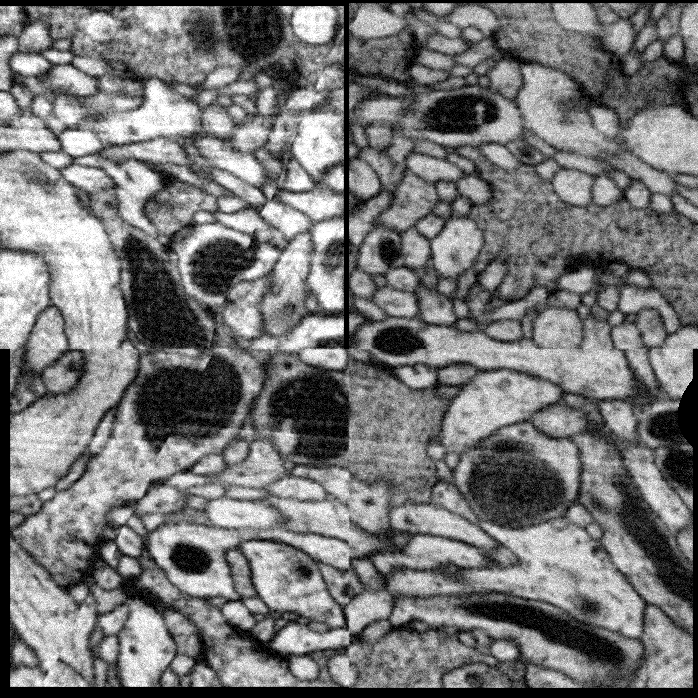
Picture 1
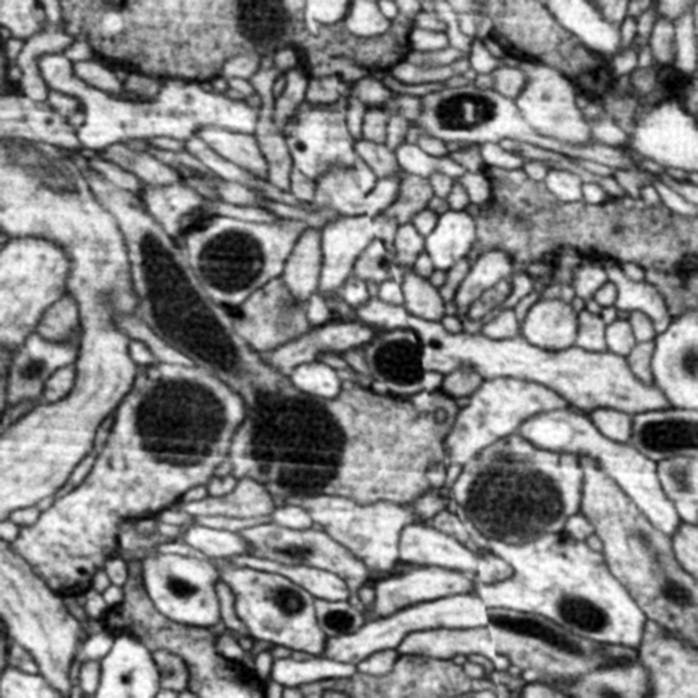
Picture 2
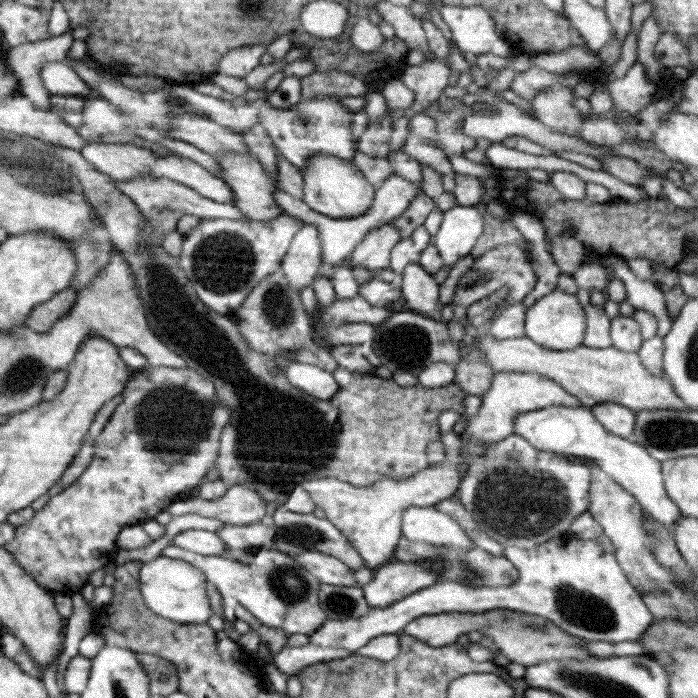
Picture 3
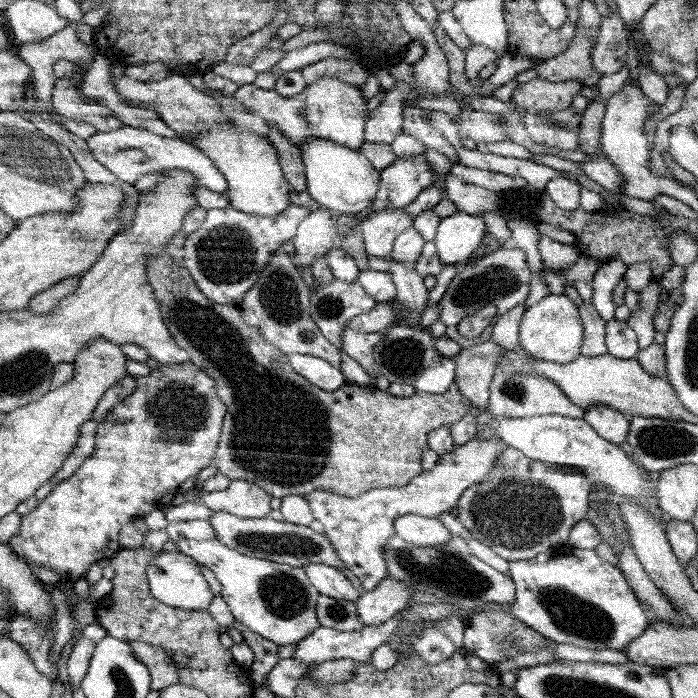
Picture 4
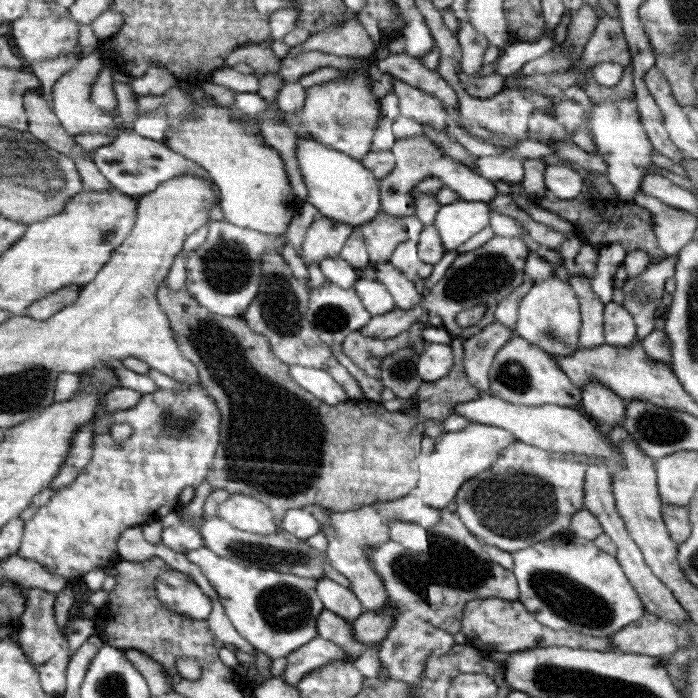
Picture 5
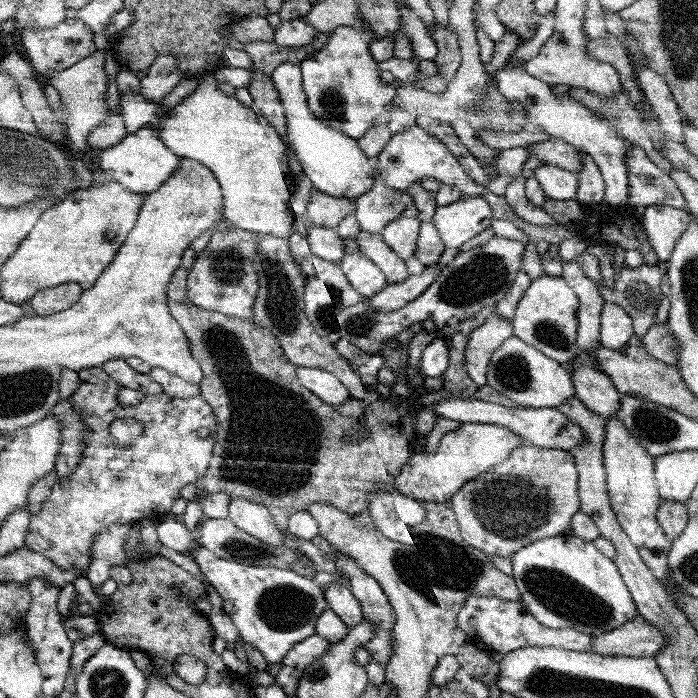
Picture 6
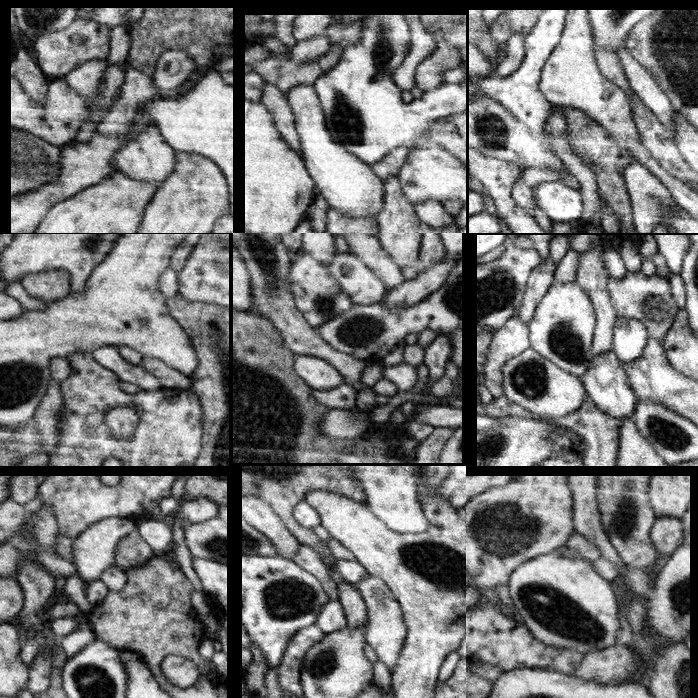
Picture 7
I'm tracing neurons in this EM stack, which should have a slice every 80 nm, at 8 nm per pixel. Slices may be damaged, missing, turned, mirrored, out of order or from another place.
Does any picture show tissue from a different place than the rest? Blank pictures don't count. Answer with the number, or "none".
none

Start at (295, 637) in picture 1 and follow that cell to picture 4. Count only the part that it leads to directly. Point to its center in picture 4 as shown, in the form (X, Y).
(282, 680)

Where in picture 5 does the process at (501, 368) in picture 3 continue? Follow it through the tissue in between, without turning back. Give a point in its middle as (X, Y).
(630, 375)

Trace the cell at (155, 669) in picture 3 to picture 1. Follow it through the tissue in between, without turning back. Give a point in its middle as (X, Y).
(189, 642)

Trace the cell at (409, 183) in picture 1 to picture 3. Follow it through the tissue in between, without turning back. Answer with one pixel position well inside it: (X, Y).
(418, 213)

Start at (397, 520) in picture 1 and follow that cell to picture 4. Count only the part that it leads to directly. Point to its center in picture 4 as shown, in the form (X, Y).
(422, 531)

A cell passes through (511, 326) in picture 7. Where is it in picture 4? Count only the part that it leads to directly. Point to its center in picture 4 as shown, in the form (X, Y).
(474, 368)

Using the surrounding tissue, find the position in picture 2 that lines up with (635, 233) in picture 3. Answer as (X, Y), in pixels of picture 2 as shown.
(629, 233)

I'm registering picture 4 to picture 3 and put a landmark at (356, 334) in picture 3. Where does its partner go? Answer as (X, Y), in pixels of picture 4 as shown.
(360, 325)

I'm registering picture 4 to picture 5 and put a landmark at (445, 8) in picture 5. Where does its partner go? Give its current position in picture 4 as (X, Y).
(447, 19)

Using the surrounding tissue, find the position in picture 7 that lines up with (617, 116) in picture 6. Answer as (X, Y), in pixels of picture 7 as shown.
(624, 135)

